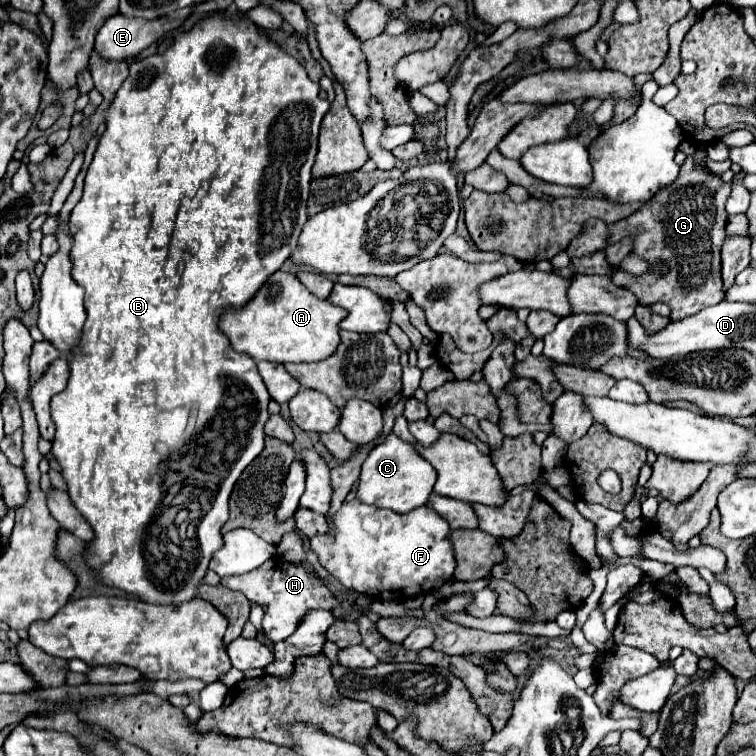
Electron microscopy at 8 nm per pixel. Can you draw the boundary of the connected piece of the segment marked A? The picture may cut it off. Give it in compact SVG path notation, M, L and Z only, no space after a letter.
M280 269L268 277L248 305L234 309L226 307L220 315L218 329L228 337L232 349L248 353L254 361L310 363L322 361L336 351L336 345L340 343L338 323L342 319L344 309L318 299L298 281L296 275Z

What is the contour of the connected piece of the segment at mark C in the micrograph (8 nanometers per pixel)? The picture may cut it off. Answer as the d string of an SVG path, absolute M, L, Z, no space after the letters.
M392 433L392 435L388 435L388 441L384 441L382 445L376 445L368 453L368 457L362 465L356 499L362 503L368 503L368 505L374 505L378 509L410 513L426 503L428 495L432 493L434 481L436 481L434 467L416 453L414 445L404 443L402 439L398 439Z

